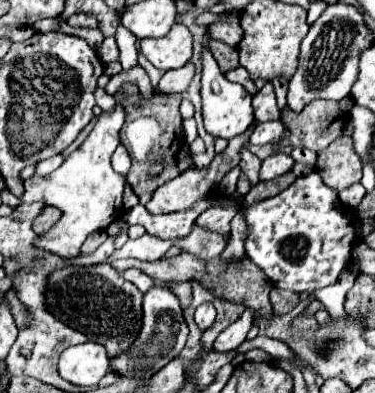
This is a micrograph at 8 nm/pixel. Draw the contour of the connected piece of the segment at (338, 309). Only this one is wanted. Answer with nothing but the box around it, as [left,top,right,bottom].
[314,264,359,319]

